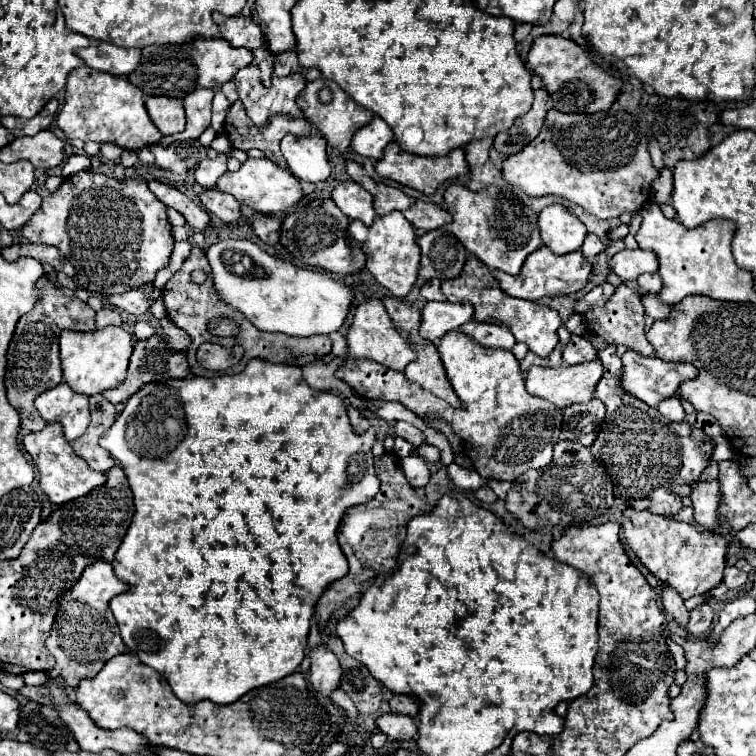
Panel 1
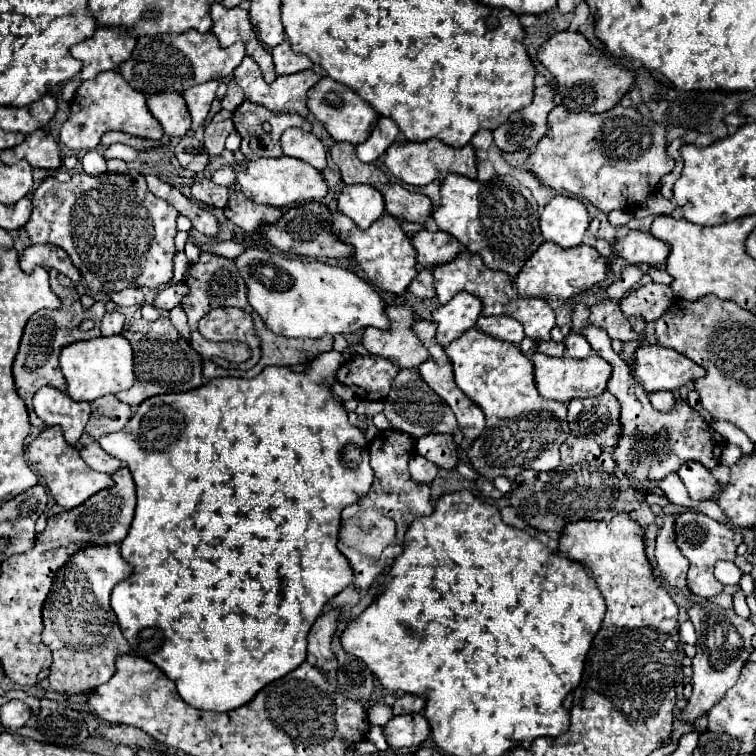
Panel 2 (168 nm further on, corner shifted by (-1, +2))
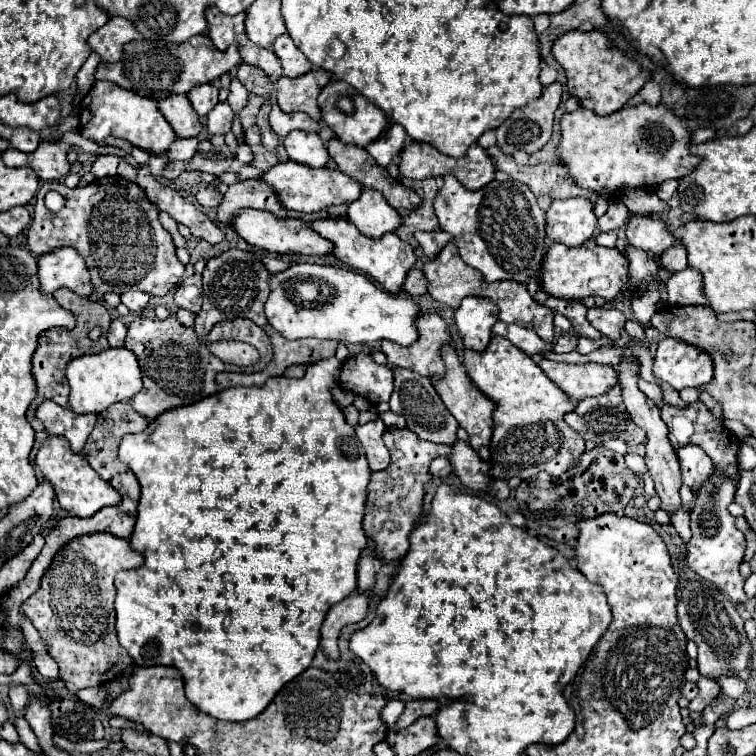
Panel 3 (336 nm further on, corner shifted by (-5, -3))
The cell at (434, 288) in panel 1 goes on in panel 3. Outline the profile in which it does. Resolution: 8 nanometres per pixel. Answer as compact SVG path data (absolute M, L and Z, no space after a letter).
M418 268L408 270L408 276L406 276L406 282L404 282L402 288L410 296L422 296L422 294L426 294L426 278L424 278L422 270L418 270Z

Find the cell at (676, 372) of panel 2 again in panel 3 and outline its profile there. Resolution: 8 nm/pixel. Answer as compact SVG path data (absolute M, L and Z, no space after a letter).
M664 338L654 356L654 376L676 390L686 386L700 388L712 380L712 358L698 346Z

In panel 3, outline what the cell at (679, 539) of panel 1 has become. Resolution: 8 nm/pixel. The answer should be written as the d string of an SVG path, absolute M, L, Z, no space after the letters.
M714 470L712 476L700 486L696 506L692 508L692 540L688 542L686 564L702 578L716 584L722 592L730 594L732 602L744 604L748 596L742 590L744 578L740 576L738 566L744 558L746 540L744 534L736 528L734 516L728 512L728 506L734 502L734 492L736 492L734 478L720 474L720 470Z

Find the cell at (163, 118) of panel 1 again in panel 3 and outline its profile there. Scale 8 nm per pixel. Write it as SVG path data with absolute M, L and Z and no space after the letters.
M178 94L168 96L158 106L160 106L160 112L164 114L164 118L170 122L170 126L178 134L178 138L190 138L190 136L200 134L202 122L200 122L200 116L196 114L196 110L192 108L188 96L178 96Z

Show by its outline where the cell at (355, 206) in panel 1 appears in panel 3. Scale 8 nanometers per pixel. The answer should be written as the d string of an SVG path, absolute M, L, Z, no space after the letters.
M368 188L348 206L348 220L368 238L380 238L388 232L396 232L396 228L402 224L398 210L388 206L380 192Z

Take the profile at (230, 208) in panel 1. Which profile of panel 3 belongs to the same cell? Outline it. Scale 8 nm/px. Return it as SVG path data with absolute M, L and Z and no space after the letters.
M202 186L196 192L196 202L204 208L218 208L222 202L222 194L216 190L216 186Z

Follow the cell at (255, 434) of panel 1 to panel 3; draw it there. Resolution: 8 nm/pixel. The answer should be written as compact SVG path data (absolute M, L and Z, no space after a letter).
M332 356L308 366L304 378L276 376L268 378L264 386L256 388L226 388L202 402L174 408L148 424L144 432L124 436L118 458L134 472L142 486L138 504L138 522L130 544L144 556L144 566L116 574L116 632L120 644L128 650L136 666L174 666L184 676L186 698L204 714L226 722L246 722L256 718L278 694L278 690L302 674L320 642L320 626L336 602L344 600L356 590L356 566L368 538L362 530L366 486L370 482L370 468L356 430L346 424L342 410L334 402L330 388L336 386L342 362Z

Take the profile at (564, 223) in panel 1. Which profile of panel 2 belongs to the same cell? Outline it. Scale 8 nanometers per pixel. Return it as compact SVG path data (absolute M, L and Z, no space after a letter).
M566 195L554 197L540 215L540 229L546 241L560 247L576 247L590 225L588 211L582 201Z

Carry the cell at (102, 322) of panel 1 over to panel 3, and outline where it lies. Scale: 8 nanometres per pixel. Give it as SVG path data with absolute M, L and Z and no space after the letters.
M112 320L110 332L108 332L110 346L112 348L120 348L120 346L124 346L124 340L126 340L126 326L120 320Z

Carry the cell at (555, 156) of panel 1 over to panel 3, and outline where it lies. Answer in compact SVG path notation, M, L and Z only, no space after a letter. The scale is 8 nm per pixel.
M646 102L608 116L592 114L592 110L576 110L562 116L562 140L558 146L558 158L566 164L568 174L588 190L600 194L608 190L614 196L624 186L654 188L664 180L680 180L690 174L698 164L700 156L690 152L692 132L686 122L678 118L664 104L650 106Z

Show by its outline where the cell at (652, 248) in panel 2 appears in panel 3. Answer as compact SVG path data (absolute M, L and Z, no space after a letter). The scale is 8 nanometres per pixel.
M632 214L628 220L626 238L632 246L654 252L656 258L662 252L666 252L672 244L676 244L676 238L672 238L668 224L664 220L660 220L658 216Z

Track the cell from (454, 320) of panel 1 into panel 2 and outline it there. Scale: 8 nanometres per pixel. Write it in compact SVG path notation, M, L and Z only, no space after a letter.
M466 291L458 293L450 303L440 305L432 319L436 321L436 343L446 347L450 341L458 339L466 329L476 325L476 319L480 317L482 301Z

